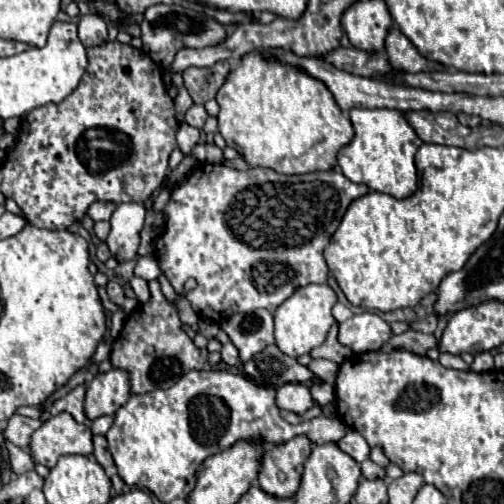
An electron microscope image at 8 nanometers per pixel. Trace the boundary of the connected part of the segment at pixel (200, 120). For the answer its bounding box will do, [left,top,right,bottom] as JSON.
[185,104,209,128]

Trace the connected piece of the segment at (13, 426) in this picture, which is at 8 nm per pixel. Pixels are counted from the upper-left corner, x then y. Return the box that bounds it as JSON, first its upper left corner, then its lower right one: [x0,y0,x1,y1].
[5,416,41,448]

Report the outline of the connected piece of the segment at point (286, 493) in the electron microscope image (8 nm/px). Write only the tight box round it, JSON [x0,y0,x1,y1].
[257,436,311,498]

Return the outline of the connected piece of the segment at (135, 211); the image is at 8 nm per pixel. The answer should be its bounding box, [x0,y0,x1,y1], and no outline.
[105,202,145,262]

